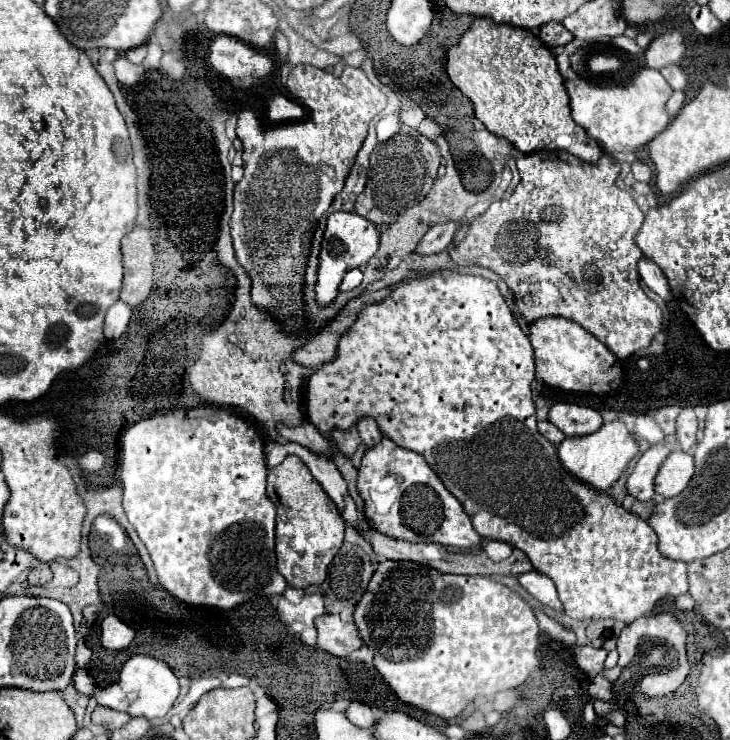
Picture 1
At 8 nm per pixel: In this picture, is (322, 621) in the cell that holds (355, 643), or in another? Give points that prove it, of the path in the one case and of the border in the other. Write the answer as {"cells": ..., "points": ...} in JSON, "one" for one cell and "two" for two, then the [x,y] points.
{"cells":"one","points":[[336,633]]}

